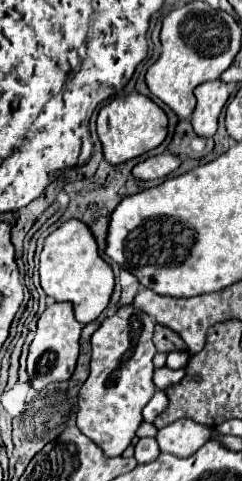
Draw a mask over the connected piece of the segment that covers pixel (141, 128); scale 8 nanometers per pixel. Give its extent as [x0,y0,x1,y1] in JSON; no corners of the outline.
[97,93,167,165]

